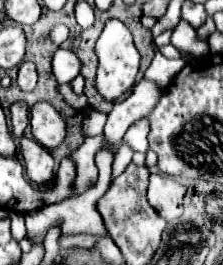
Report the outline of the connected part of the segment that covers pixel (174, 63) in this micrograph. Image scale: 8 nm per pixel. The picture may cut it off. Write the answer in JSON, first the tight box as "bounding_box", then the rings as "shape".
{"bounding_box":[144,51,185,88],"shape":[[[157,51],[151,65],[145,71],[144,77],[155,82],[159,87],[166,88],[183,67],[185,67],[183,59],[165,59]]]}

